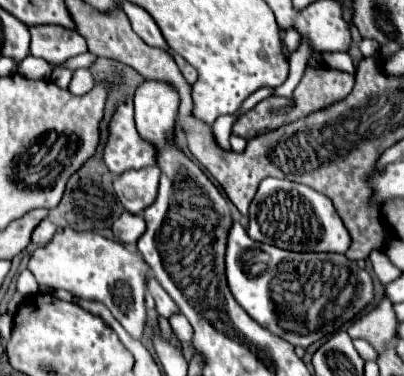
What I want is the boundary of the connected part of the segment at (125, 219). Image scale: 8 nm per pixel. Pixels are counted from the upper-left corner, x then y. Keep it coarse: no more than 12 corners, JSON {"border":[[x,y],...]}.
{"border":[[124,212],[110,228],[116,240],[134,246],[144,234],[142,216]]}

